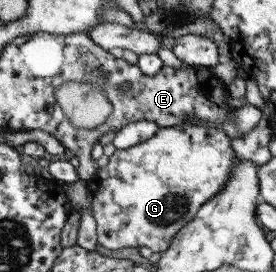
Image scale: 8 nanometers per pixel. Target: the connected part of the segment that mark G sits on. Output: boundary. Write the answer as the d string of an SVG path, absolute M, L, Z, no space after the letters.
M187 123L162 127L146 141L134 147L118 149L109 157L109 163L98 168L87 181L94 219L97 242L106 249L122 247L148 247L153 252L168 249L174 236L194 219L200 206L210 200L227 184L227 179L238 161L224 130L198 127Z

